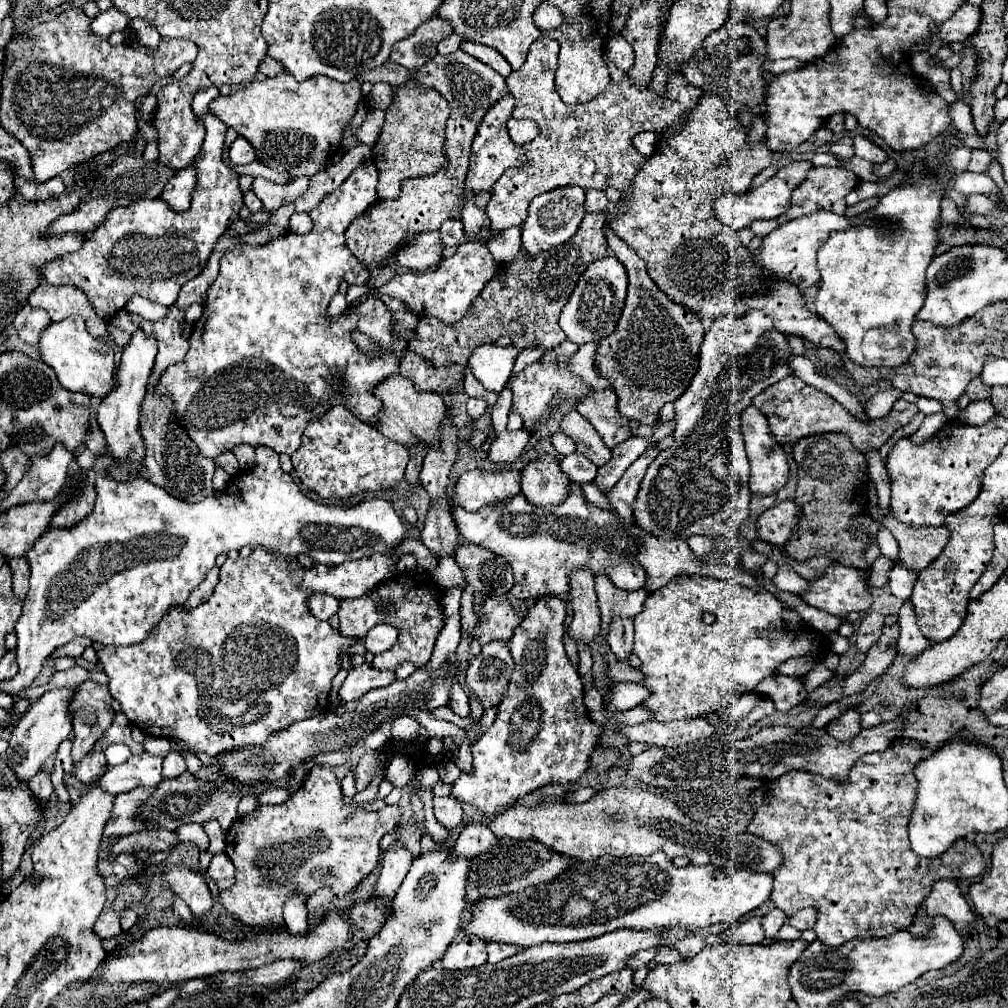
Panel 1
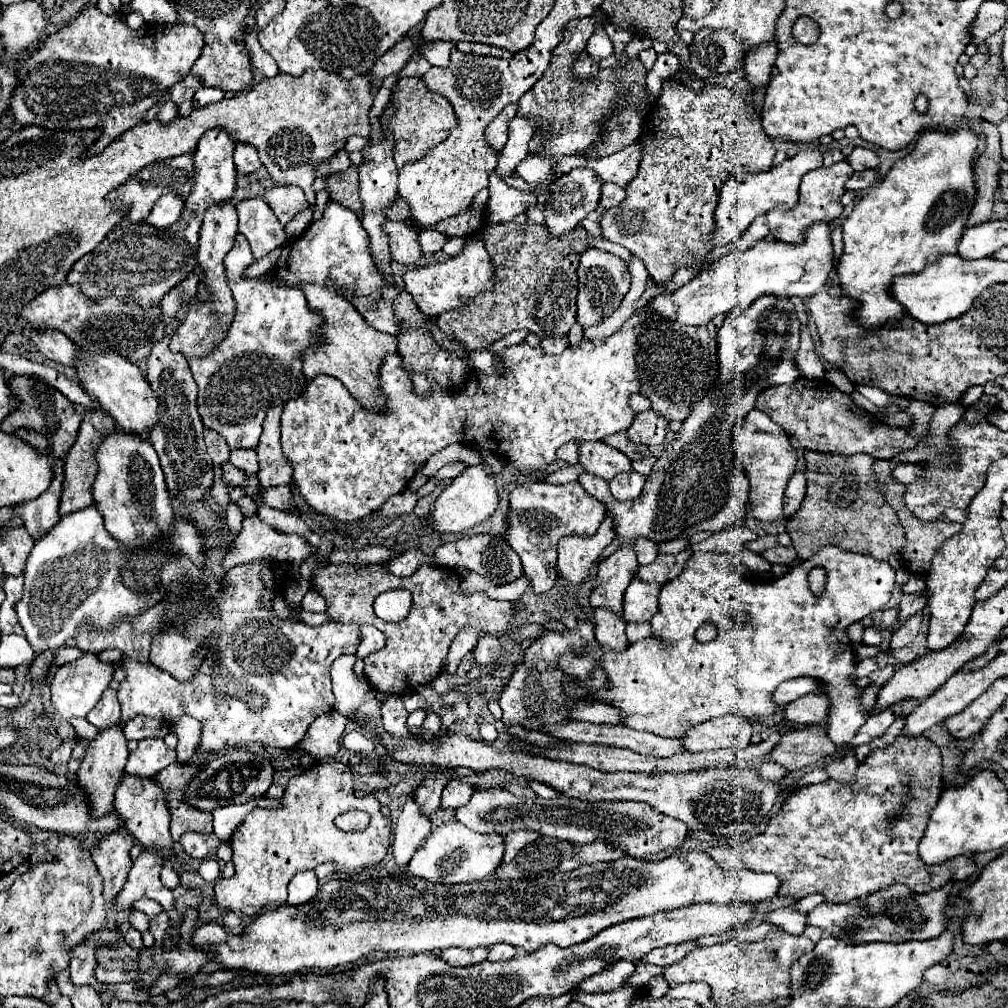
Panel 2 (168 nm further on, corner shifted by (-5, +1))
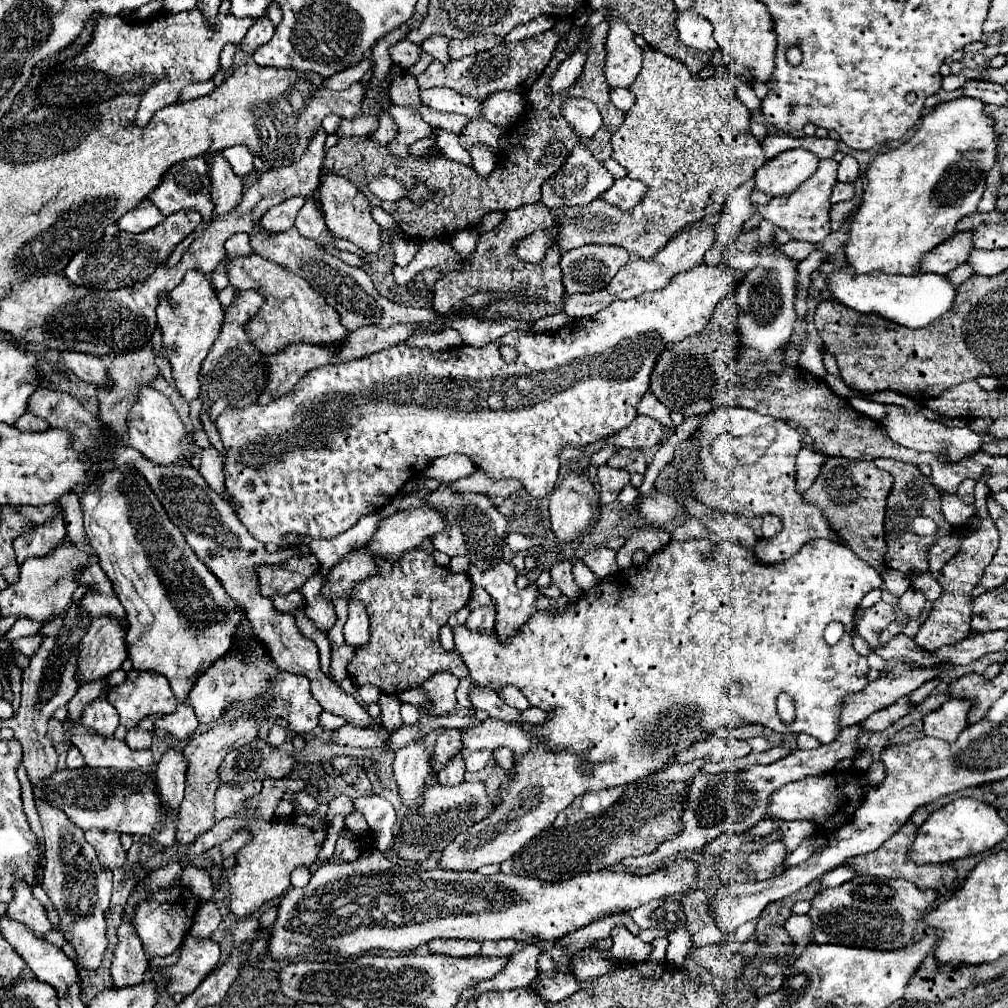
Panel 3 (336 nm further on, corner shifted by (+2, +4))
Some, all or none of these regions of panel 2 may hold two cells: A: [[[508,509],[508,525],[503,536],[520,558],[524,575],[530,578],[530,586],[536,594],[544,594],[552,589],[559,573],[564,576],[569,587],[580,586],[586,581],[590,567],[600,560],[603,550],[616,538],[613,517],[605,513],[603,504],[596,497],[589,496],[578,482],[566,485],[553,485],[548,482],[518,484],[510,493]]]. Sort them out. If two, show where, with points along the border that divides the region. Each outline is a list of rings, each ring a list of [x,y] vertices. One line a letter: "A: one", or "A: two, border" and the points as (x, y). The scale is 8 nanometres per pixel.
A: two, border (605, 513), (592, 535), (565, 534), (558, 541), (555, 567), (559, 572)

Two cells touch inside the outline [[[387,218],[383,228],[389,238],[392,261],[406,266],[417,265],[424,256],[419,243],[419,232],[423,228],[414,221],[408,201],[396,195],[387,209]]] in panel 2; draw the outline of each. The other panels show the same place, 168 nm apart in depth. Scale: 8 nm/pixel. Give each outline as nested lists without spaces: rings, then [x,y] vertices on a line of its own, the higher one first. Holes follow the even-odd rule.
[[[396,195],[396,200],[393,200],[392,205],[389,205],[387,209],[387,218],[390,221],[398,222],[404,221],[408,226],[412,226],[415,230],[420,232],[423,228],[414,221],[413,216],[410,213],[410,206],[405,198],[401,195]]]
[[[387,220],[383,228],[389,238],[392,261],[406,266],[417,265],[419,259],[424,256],[419,243],[419,232],[404,221]]]

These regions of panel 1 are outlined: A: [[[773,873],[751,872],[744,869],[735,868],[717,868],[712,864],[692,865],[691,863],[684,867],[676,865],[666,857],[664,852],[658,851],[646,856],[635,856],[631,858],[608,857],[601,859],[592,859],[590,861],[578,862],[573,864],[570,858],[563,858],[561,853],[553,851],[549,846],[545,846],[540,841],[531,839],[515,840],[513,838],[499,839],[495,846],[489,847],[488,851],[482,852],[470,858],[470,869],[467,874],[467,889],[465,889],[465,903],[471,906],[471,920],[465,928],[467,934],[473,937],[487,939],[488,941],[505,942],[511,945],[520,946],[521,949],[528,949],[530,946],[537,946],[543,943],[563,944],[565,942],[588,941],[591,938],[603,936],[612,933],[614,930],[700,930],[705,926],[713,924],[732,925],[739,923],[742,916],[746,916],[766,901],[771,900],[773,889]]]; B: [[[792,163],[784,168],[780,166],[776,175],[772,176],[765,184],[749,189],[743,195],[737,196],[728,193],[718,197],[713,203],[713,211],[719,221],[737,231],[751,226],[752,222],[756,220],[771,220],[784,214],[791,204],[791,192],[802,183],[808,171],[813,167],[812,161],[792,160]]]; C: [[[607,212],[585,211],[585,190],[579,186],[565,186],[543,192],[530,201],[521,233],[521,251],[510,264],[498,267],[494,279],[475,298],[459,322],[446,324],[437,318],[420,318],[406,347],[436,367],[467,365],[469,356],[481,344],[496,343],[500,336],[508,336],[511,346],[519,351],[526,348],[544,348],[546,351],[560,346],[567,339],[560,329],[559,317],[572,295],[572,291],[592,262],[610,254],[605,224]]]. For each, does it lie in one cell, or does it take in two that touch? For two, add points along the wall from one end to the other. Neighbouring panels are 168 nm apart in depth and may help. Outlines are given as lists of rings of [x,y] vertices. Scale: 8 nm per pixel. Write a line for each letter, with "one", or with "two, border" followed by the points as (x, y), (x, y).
A: two, border (574, 865), (535, 887), (496, 897), (481, 897), (471, 906)
B: one
C: two, border (586, 212), (575, 232), (561, 244), (542, 251), (534, 257), (530, 257), (521, 251)

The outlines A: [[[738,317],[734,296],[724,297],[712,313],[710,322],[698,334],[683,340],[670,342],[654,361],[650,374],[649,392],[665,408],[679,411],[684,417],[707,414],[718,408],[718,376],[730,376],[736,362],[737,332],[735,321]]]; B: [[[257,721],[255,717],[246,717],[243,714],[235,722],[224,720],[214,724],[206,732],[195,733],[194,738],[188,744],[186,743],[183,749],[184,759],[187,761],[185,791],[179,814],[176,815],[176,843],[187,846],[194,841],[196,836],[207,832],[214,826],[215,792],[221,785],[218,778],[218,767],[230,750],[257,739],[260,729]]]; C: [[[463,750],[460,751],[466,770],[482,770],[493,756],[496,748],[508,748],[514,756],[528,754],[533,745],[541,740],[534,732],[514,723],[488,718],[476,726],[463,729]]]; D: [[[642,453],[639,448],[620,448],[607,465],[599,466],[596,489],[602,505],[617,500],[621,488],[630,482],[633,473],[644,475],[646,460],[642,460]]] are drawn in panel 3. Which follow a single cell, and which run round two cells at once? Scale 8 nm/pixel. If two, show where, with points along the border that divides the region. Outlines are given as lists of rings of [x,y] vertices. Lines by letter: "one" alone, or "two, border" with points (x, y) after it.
A: one
B: one
C: two, border (463, 748), (467, 747), (472, 750), (490, 749), (492, 751)
D: two, border (607, 465), (624, 469), (630, 475)

